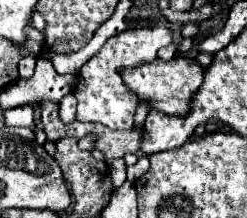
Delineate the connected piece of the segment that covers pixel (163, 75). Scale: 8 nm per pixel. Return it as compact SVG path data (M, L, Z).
M156 57L154 61L142 63L134 69L122 69L120 77L130 87L130 91L136 93L136 97L140 101L146 101L152 109L158 109L168 115L186 115L190 109L188 103L190 103L194 91L198 91L198 87L202 85L204 69L194 59L174 57L170 61L162 61Z

